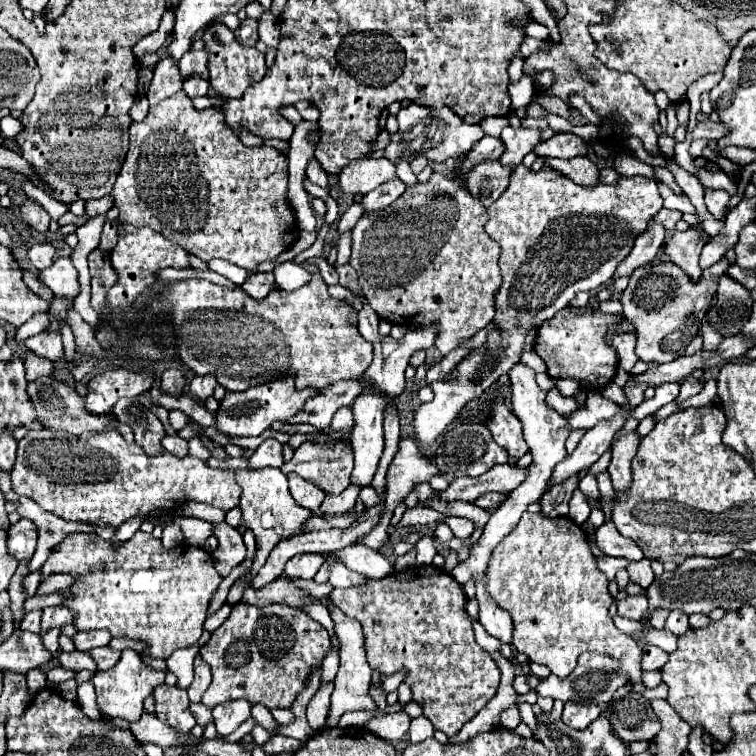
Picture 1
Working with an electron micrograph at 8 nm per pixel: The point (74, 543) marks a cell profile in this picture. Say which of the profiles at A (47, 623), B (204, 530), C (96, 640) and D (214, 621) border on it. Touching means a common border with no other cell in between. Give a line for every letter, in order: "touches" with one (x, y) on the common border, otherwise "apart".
A: touches (69, 610)
B: touches (193, 544)
C: touches (98, 629)
D: touches (204, 622)

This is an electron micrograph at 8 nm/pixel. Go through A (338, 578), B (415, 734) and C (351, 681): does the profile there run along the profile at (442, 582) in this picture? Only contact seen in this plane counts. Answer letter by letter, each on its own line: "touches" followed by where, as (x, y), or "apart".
A: touches (350, 586)
B: touches (429, 721)
C: touches (361, 630)

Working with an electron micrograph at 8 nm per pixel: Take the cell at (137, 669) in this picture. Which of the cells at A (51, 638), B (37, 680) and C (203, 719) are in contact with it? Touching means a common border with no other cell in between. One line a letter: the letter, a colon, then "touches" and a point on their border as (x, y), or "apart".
A: apart
B: apart
C: apart

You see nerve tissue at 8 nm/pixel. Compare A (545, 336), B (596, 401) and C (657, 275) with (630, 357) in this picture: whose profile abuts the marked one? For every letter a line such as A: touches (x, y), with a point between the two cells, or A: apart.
A: touches (611, 345)
B: apart
C: touches (635, 346)

